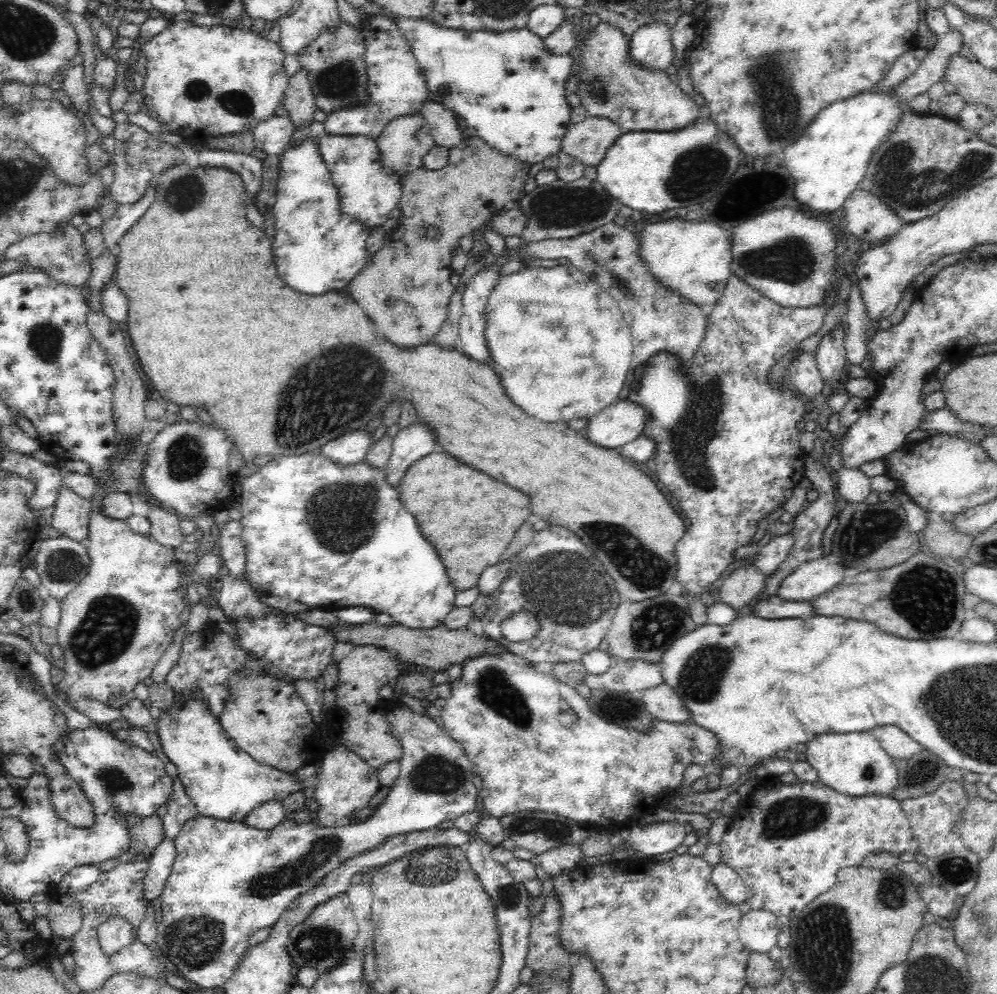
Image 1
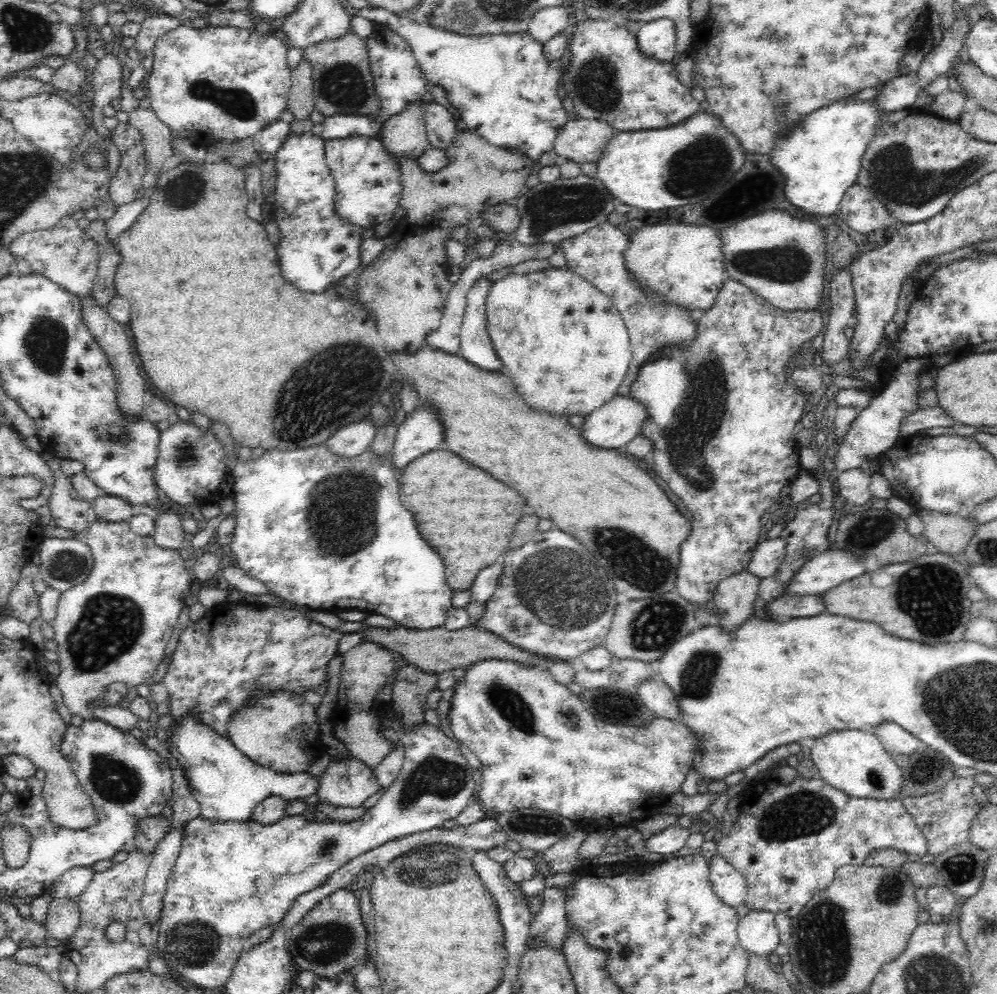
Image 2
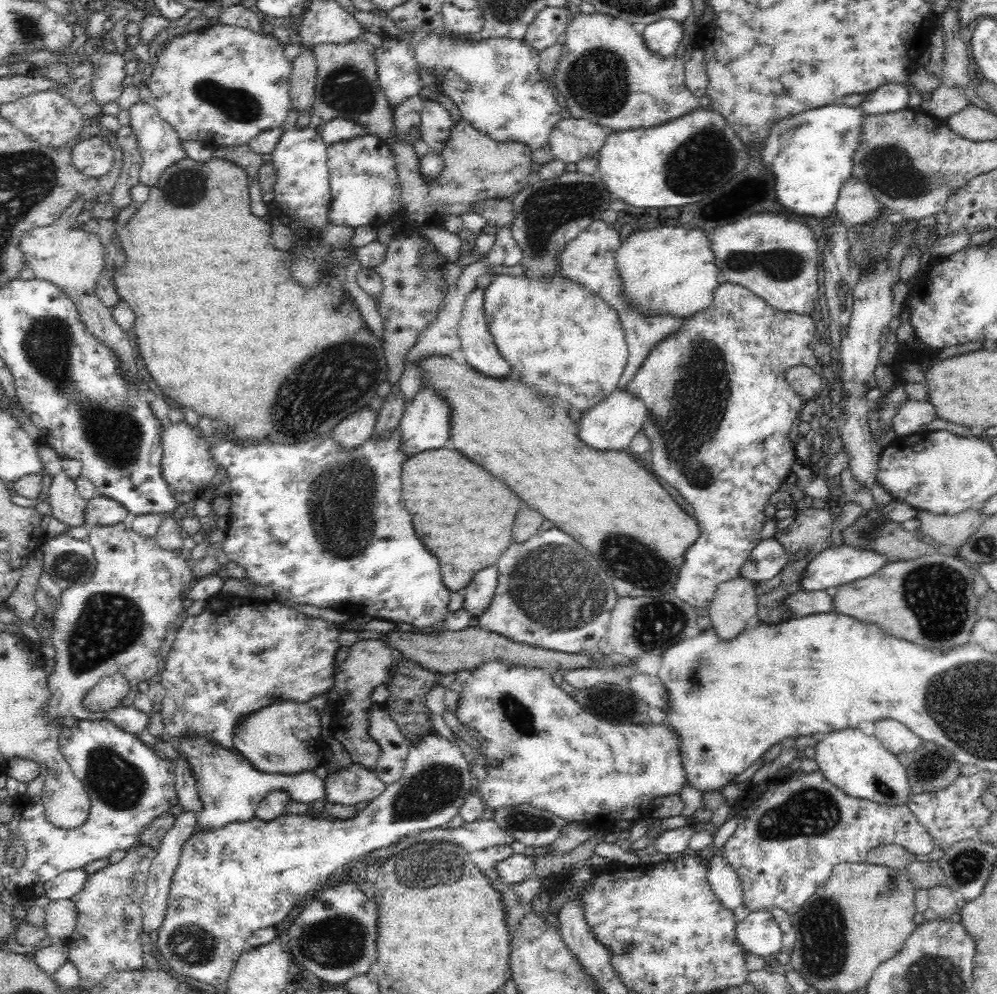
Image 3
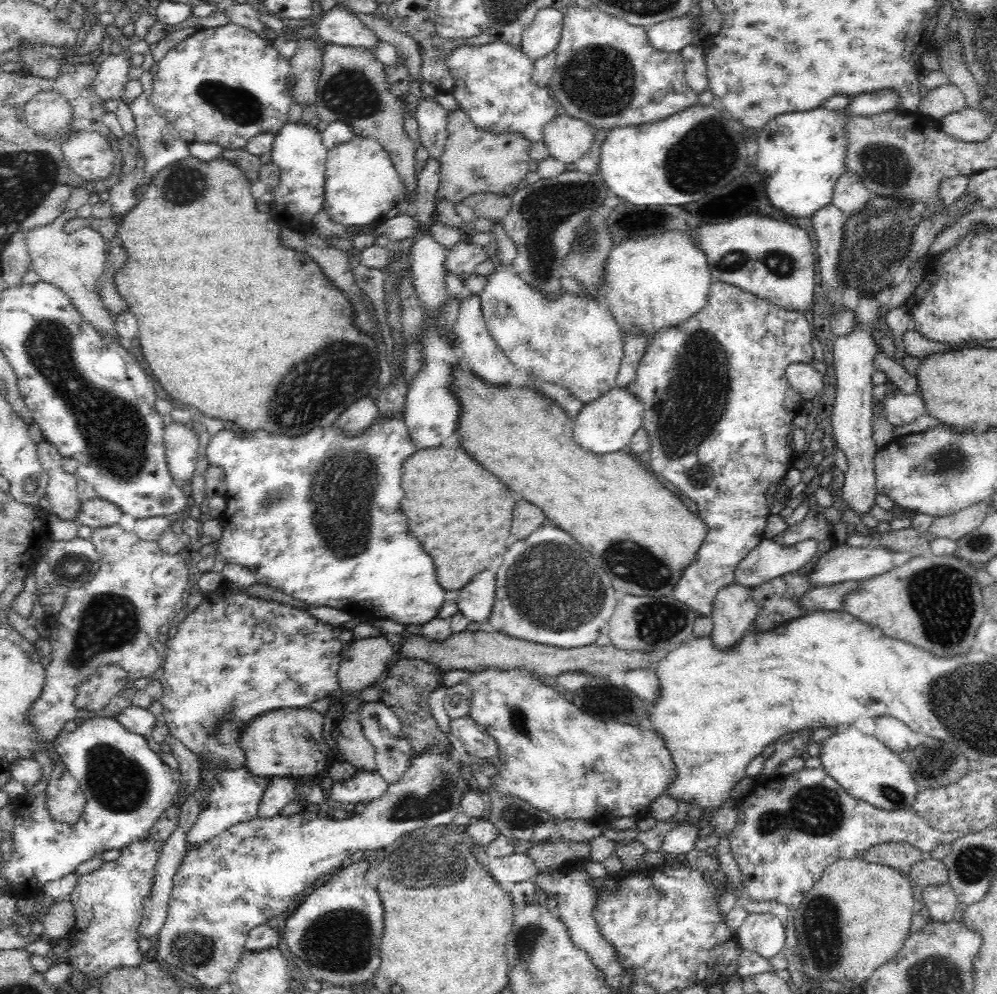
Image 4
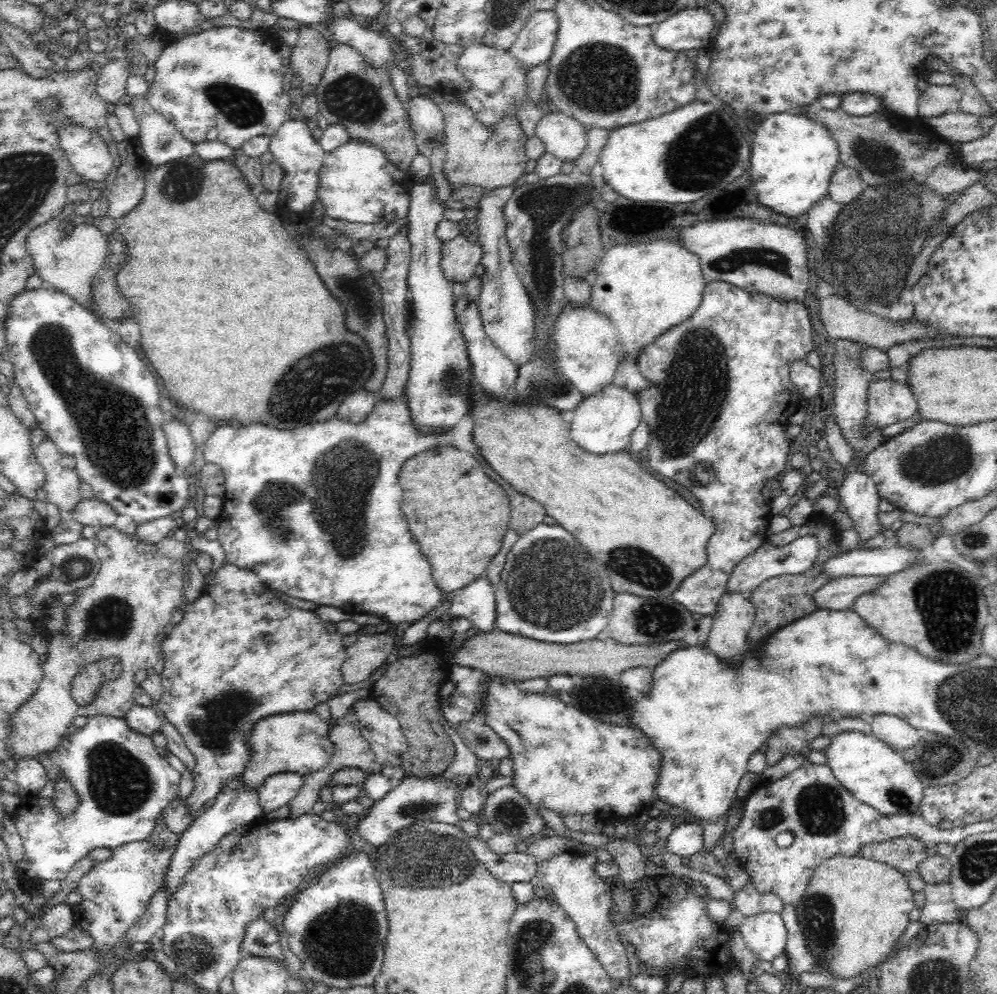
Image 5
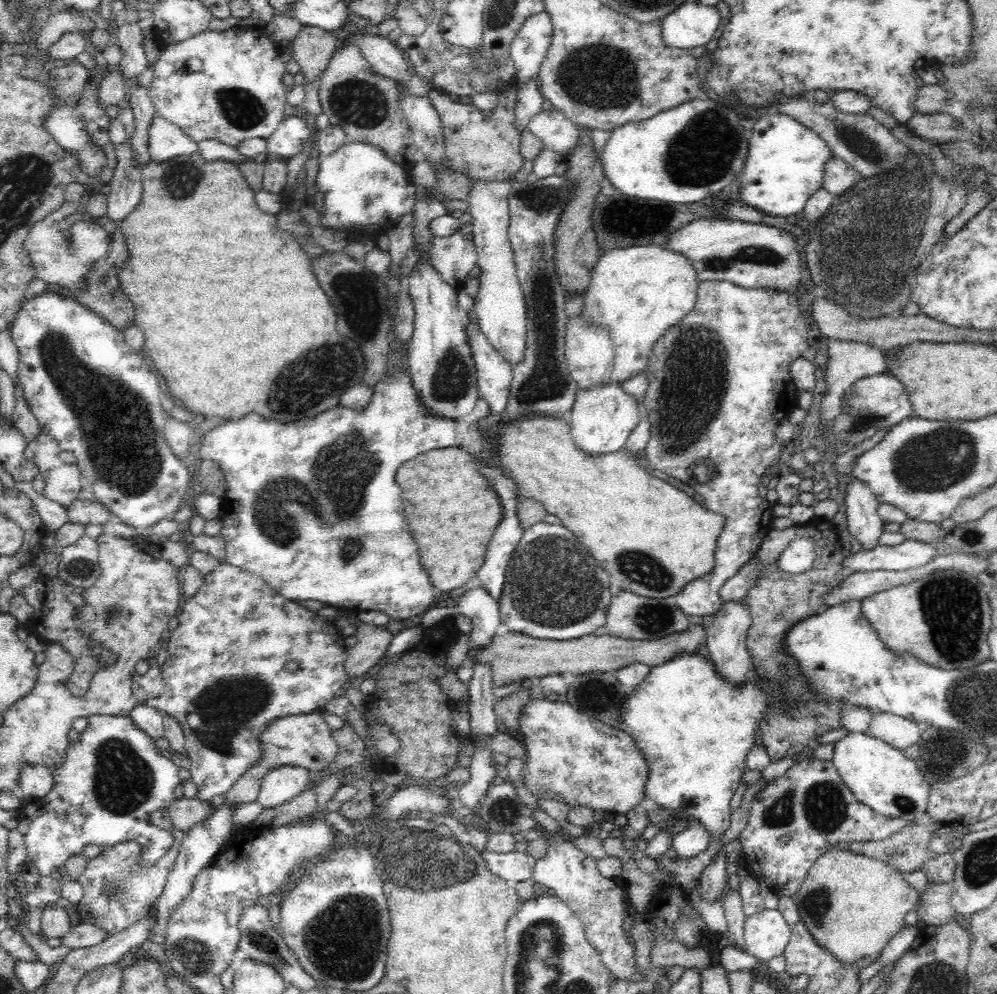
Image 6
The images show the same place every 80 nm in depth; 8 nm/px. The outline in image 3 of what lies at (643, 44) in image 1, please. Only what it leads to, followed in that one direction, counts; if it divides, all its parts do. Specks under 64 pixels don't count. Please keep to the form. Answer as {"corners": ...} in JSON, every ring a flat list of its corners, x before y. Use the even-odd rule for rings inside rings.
{"corners":[[672,19,648,24,641,35,646,47,662,58,674,55,680,40,684,38,682,26]]}

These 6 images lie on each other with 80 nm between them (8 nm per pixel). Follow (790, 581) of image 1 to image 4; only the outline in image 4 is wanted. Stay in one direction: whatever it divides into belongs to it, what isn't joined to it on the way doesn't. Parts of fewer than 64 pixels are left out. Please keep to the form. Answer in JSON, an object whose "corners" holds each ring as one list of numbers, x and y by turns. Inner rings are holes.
{"corners":[[846,543,834,546,828,552,825,552,819,559,816,559,816,565,808,576,810,588,825,587,846,583,849,581,864,581,889,572,893,568,892,551,880,547,880,545,853,547]]}

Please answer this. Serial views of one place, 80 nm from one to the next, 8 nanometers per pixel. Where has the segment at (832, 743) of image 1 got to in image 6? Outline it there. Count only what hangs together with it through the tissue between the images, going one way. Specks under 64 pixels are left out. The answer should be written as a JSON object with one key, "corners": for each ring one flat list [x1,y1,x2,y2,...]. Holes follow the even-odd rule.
{"corners":[[850,732,833,744,831,761,856,799,878,815,904,820,925,819,931,785,924,781,916,764,892,745,869,733]]}

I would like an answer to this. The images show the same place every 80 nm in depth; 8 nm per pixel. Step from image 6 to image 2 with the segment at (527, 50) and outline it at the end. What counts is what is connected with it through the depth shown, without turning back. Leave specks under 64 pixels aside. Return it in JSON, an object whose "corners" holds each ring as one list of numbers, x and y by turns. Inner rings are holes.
{"corners":[[548,6,534,13,527,32,542,45,554,34,571,30,568,28,569,15,562,6]]}

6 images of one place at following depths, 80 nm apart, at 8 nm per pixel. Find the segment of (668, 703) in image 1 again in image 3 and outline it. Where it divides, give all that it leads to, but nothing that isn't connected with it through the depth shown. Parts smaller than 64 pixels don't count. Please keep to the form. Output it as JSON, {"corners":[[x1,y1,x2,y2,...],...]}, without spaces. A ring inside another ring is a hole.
{"corners":[[635,674,626,686,632,689,649,707,668,712,668,693,657,675]]}

